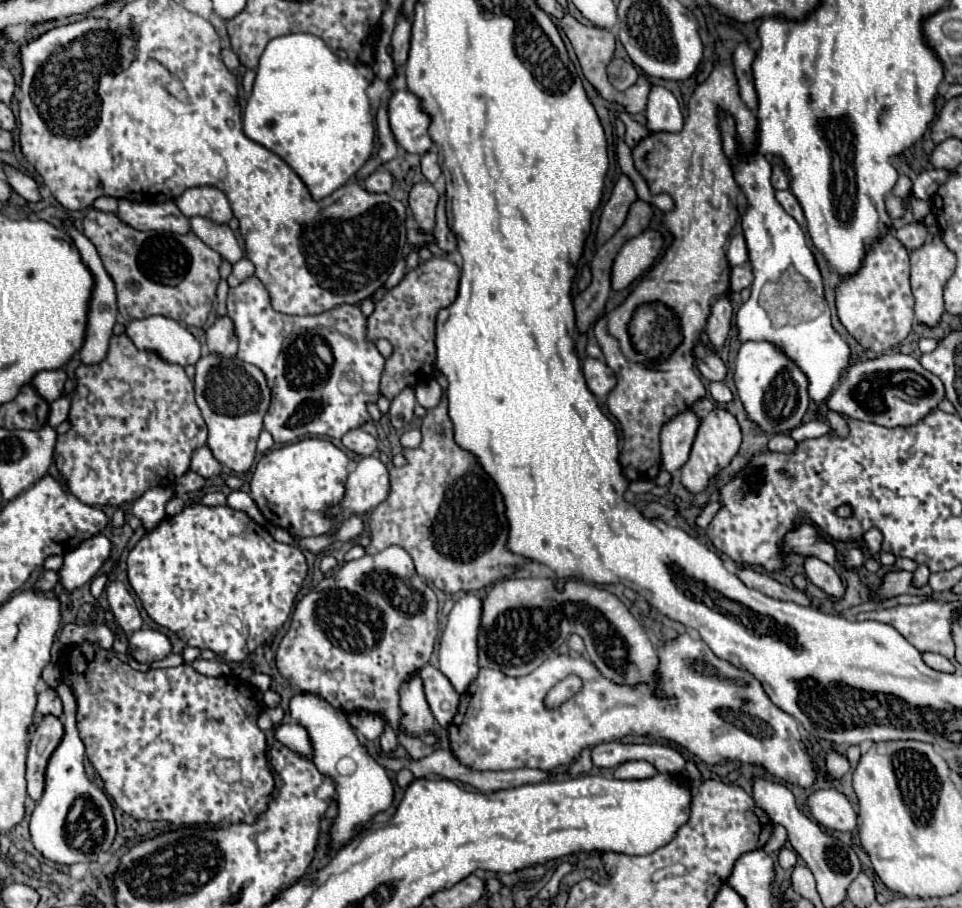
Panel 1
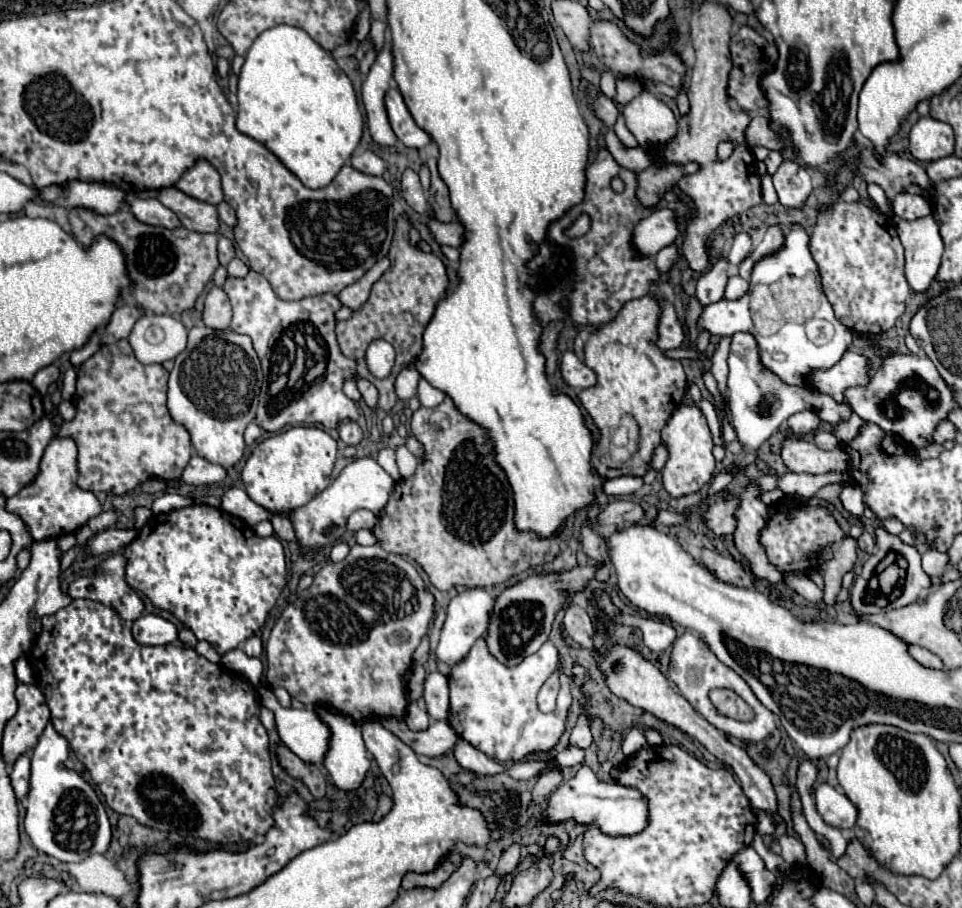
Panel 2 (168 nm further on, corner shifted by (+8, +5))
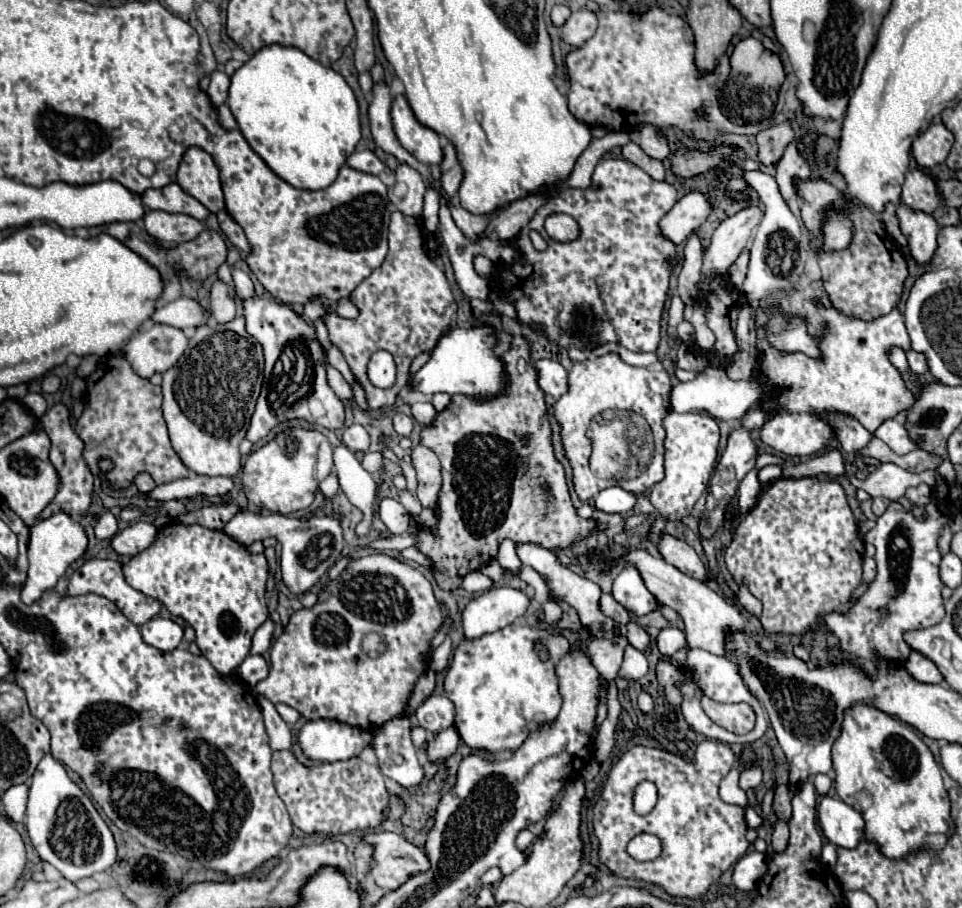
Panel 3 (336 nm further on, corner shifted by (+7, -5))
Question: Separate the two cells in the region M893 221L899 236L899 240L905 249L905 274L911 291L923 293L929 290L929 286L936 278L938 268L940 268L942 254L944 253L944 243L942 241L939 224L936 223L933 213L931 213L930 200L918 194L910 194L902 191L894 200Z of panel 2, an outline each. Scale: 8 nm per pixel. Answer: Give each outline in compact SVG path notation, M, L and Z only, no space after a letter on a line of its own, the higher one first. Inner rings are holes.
M902 191L895 196L891 205L893 205L893 215L904 220L916 220L931 214L930 200L918 194L910 194L908 191Z
M933 213L916 220L904 220L899 216L893 216L892 219L895 222L899 240L905 249L905 274L911 291L914 293L928 291L932 280L936 278L944 253L939 224L936 223Z

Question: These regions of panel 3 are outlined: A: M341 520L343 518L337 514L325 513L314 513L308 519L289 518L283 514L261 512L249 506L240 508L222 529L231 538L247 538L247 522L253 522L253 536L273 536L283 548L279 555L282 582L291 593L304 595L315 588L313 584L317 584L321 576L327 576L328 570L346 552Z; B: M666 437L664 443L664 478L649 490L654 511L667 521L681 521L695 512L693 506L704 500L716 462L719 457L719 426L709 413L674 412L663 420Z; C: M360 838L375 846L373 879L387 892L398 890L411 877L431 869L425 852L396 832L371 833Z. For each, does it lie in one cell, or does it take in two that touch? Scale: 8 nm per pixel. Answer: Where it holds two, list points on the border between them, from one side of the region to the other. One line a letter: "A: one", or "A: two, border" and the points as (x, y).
A: one
B: one
C: one

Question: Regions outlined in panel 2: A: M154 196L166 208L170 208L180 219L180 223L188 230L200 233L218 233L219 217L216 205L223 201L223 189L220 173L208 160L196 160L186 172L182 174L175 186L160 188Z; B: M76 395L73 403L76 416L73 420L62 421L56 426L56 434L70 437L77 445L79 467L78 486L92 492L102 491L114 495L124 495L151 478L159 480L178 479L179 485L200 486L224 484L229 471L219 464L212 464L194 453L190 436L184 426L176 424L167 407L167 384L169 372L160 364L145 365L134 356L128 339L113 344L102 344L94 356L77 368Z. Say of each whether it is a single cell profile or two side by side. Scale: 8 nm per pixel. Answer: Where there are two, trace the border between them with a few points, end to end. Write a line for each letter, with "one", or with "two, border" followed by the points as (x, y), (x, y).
A: two, border (175, 187), (188, 195), (207, 203), (212, 203), (215, 206)
B: two, border (193, 452), (185, 465), (178, 478)

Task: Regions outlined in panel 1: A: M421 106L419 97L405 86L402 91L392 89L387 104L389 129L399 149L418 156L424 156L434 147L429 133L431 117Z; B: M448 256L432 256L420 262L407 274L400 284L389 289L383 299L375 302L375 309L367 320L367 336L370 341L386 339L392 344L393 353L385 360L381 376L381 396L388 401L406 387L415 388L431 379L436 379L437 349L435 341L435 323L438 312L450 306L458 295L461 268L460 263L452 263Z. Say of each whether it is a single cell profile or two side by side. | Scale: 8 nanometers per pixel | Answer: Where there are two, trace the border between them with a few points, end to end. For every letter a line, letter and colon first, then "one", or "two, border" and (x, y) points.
A: one
B: one

